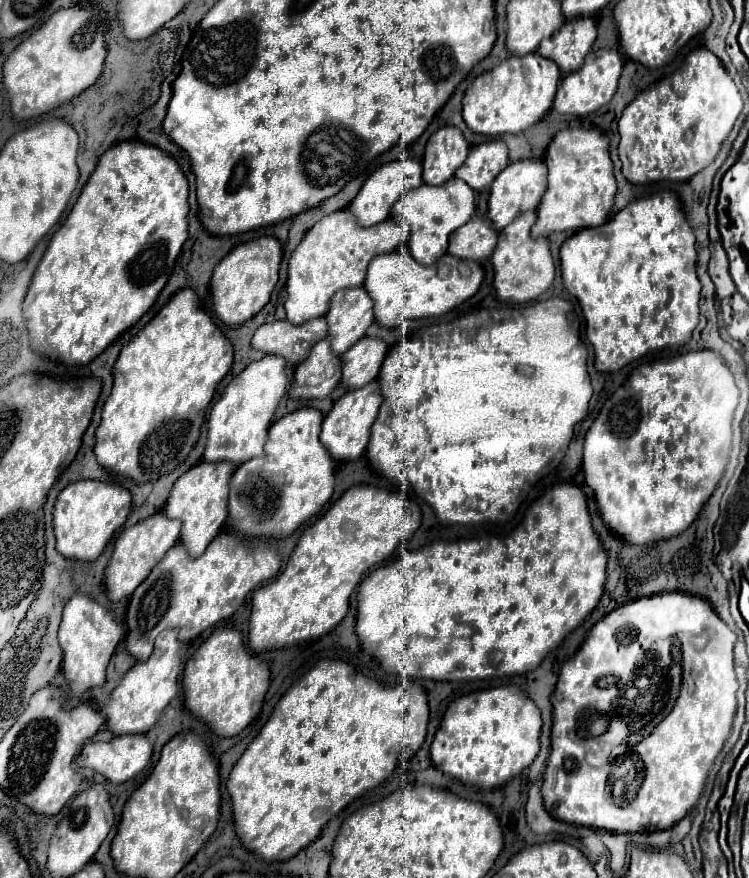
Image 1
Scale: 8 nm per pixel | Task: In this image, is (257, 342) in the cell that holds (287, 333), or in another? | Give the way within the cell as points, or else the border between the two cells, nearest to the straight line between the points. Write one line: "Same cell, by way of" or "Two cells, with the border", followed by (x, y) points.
Same cell, by way of (278, 333)

